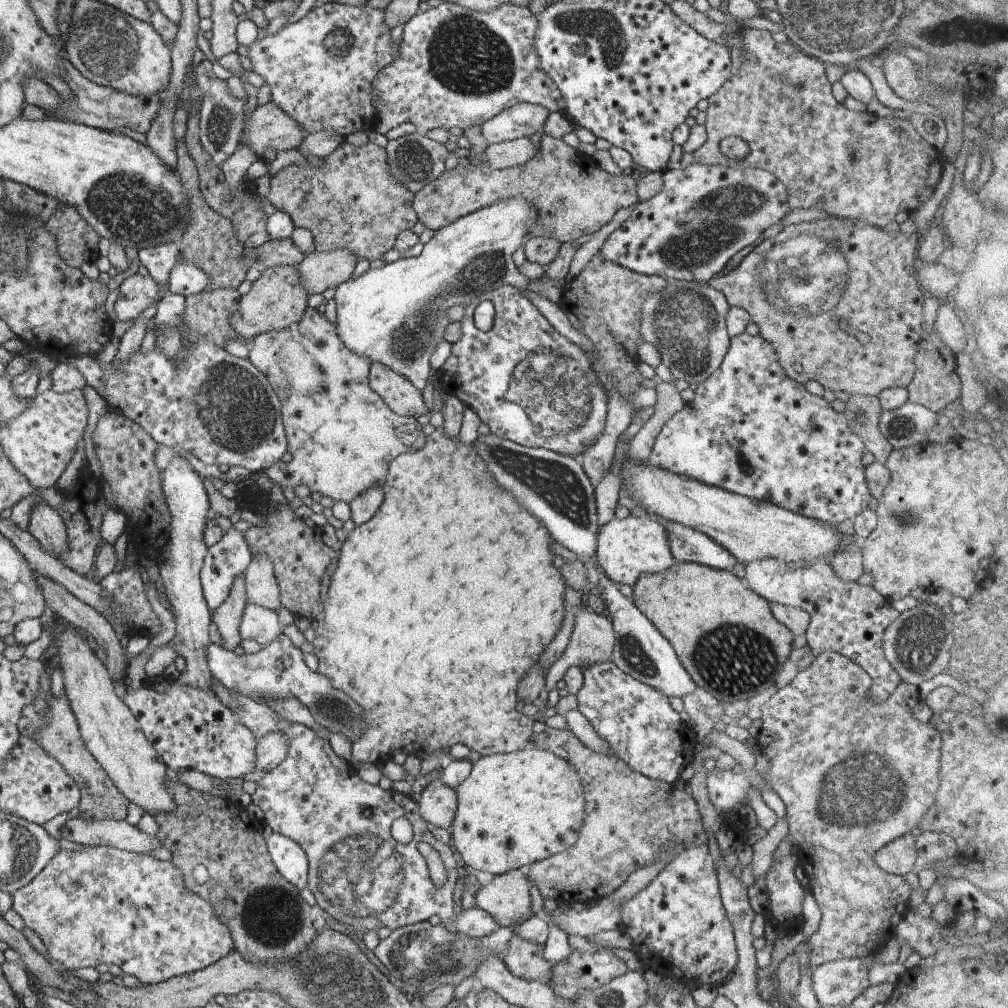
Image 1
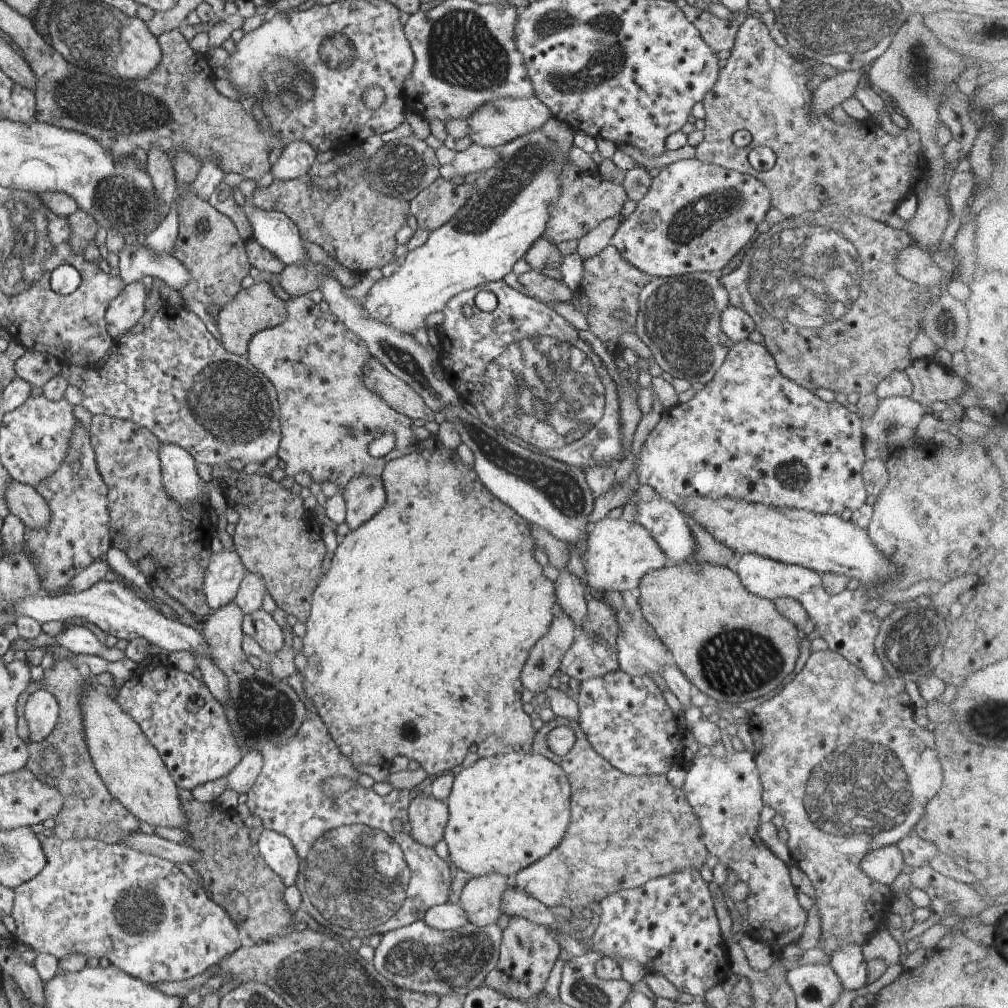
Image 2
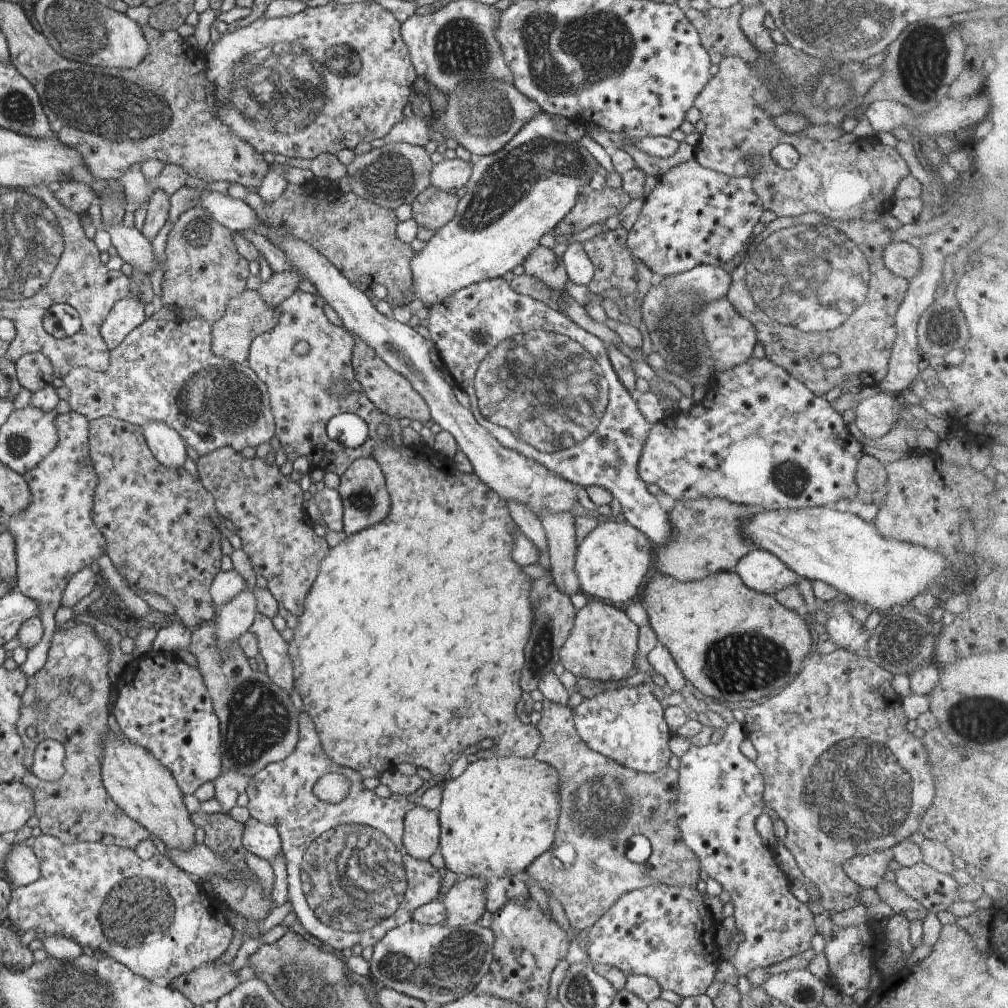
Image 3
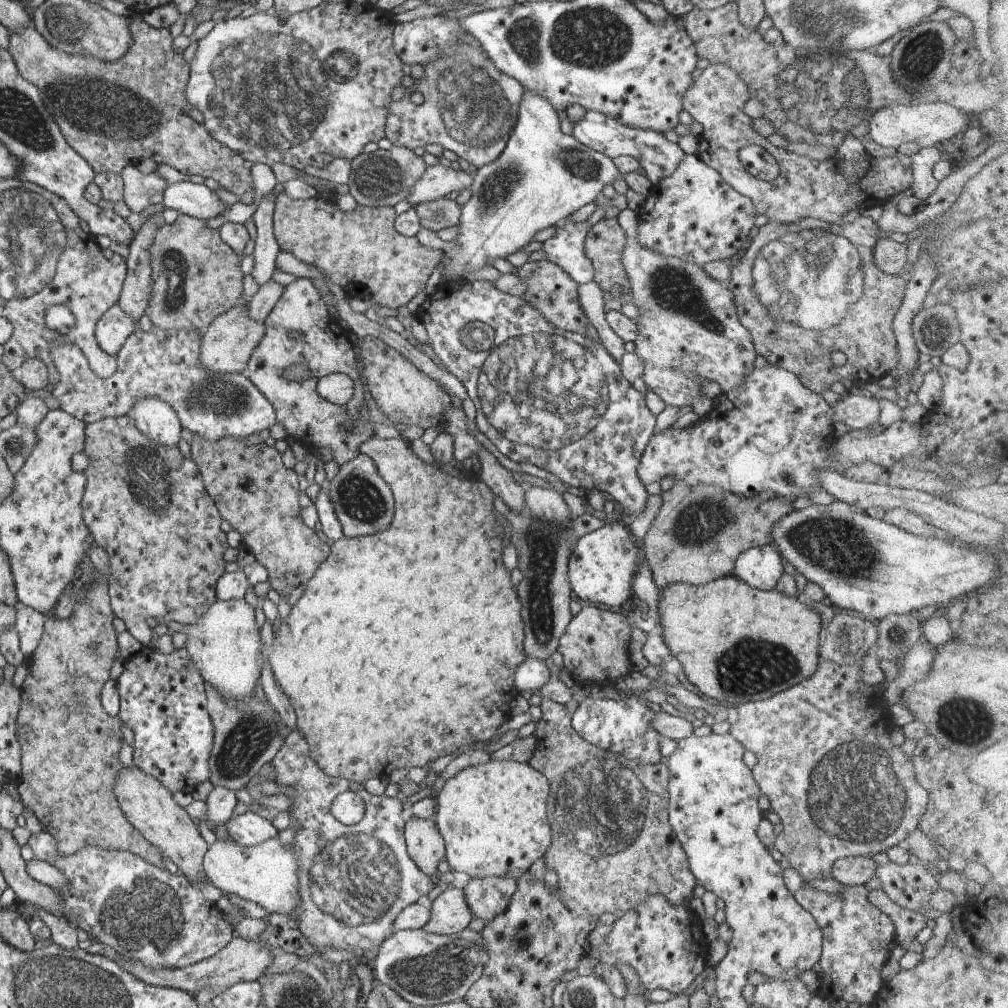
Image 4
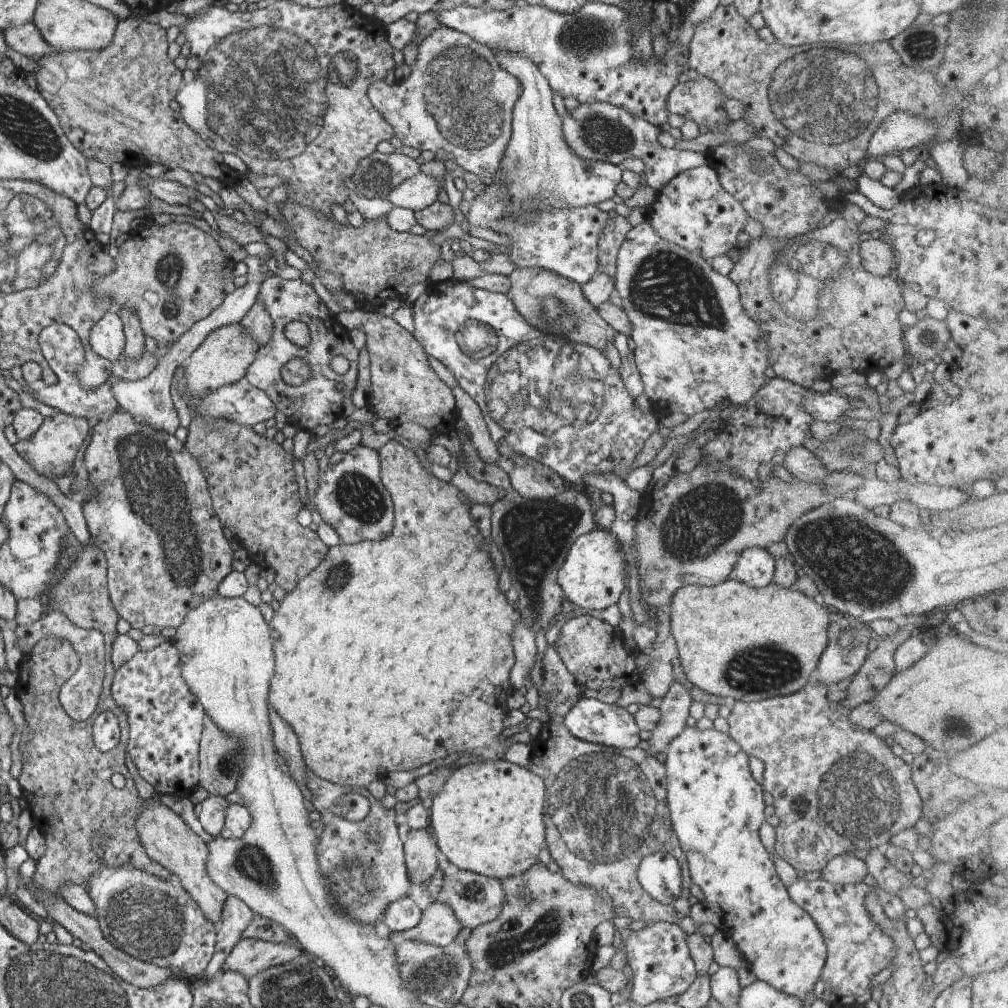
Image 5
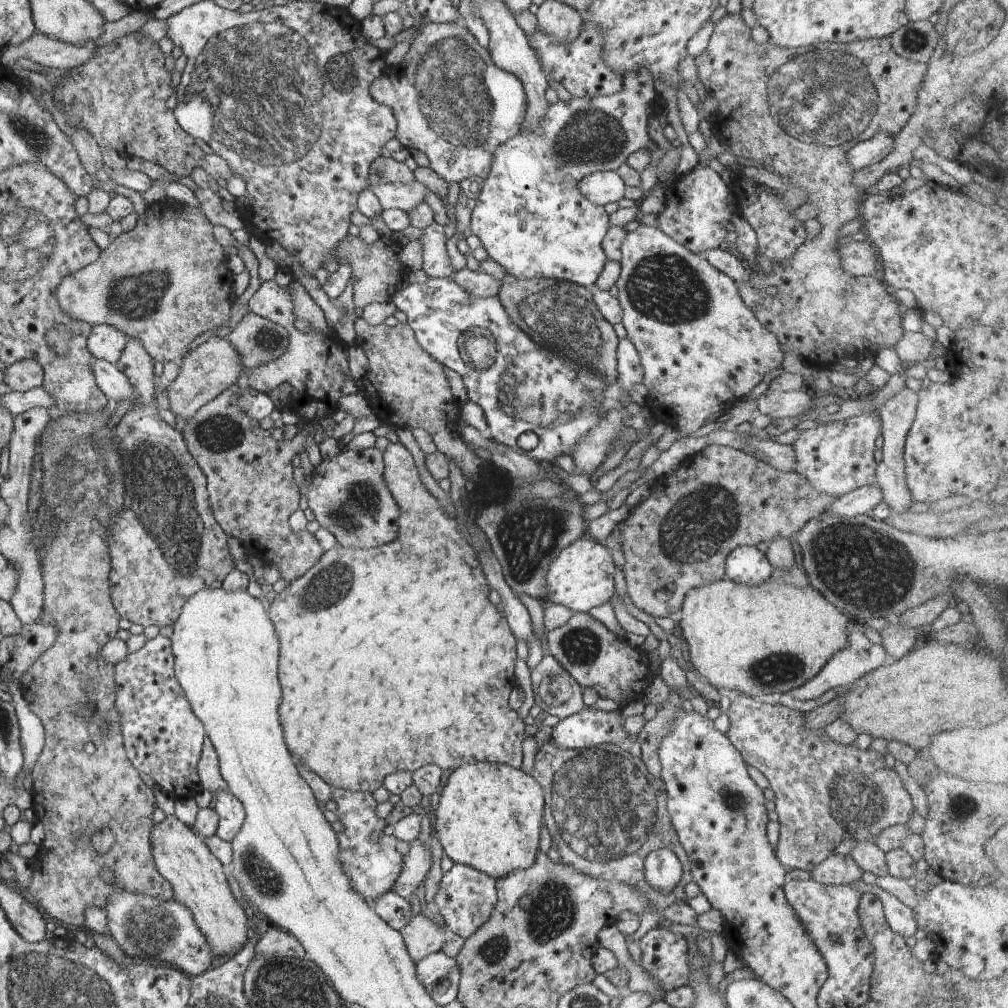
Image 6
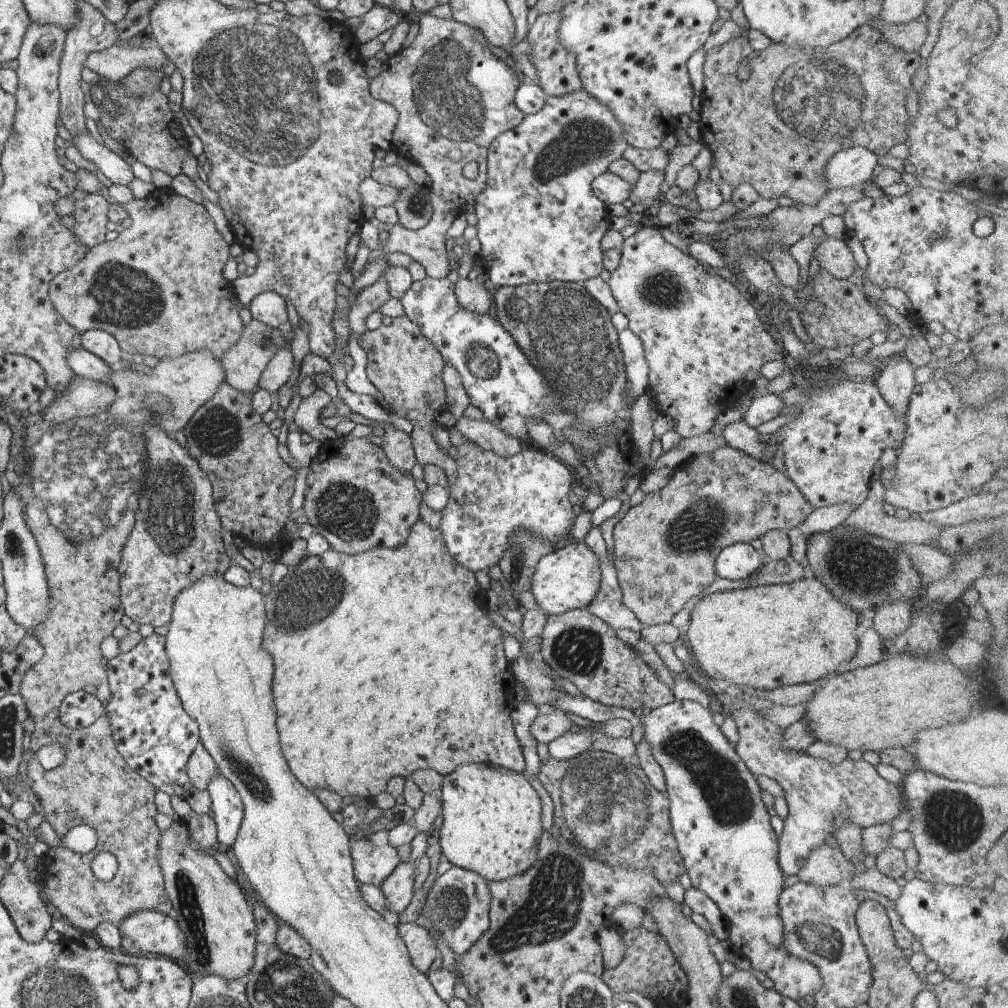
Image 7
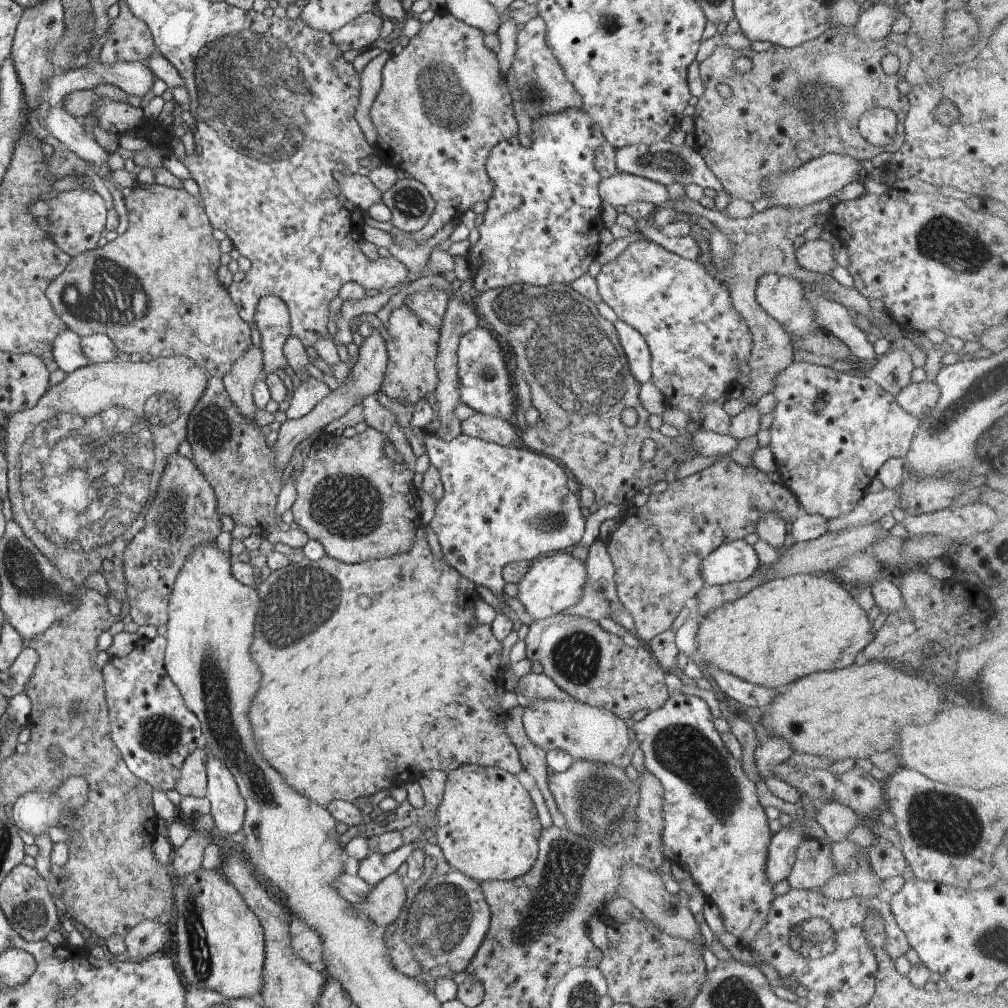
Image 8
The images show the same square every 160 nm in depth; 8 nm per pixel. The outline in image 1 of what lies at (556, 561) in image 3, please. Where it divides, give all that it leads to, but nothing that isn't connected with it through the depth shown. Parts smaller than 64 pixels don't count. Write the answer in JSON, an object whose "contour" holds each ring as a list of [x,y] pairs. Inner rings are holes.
{"contour":[[[586,604],[579,608],[575,615],[575,627],[573,628],[569,645],[561,654],[561,658],[550,669],[546,670],[544,688],[548,693],[557,689],[557,682],[563,678],[570,666],[582,667],[582,664],[593,665],[612,660],[616,640],[613,623],[606,616],[590,611]]]}

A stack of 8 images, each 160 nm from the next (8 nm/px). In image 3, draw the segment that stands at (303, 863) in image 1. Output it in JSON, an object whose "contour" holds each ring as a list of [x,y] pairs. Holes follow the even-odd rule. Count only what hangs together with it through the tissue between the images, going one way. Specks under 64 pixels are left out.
{"contour":[[[258,822],[254,826],[244,826],[242,844],[247,852],[253,852],[269,862],[283,852],[278,830],[264,822]]]}

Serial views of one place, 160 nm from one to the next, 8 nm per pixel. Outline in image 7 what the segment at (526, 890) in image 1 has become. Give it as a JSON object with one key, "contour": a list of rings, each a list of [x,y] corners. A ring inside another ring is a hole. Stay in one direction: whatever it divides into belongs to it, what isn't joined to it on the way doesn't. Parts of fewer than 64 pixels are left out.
{"contour":[[[416,923],[398,924],[398,934],[404,942],[409,958],[416,970],[426,974],[430,965],[439,955],[437,944],[425,928]]]}

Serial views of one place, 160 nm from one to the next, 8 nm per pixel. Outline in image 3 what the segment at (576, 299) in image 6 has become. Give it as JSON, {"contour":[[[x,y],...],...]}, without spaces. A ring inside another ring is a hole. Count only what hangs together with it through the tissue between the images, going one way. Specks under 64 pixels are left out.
{"contour":[[[539,245],[524,262],[523,267],[529,275],[545,282],[553,291],[568,295],[565,290],[569,280],[561,256],[556,256],[551,249]]]}

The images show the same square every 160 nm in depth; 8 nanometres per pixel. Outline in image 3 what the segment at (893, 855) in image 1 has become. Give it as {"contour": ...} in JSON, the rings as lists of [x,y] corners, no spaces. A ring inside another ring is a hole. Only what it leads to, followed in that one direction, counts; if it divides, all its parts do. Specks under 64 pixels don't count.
{"contour":[[[890,850],[864,853],[844,862],[843,870],[849,879],[861,887],[876,888],[884,881],[892,858]]]}

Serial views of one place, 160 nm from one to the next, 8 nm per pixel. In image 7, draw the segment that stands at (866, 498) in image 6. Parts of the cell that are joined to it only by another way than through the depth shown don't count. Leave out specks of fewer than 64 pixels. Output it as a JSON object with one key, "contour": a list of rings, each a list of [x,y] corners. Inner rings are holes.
{"contour":[[[836,504],[815,509],[804,520],[804,524],[808,528],[808,536],[834,530],[834,528],[842,525],[854,511],[855,508],[852,504]]]}

